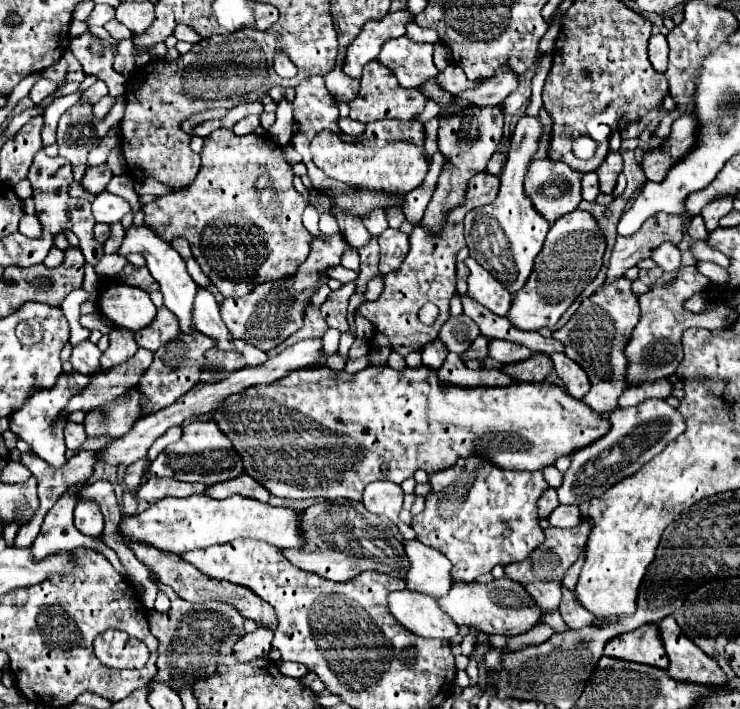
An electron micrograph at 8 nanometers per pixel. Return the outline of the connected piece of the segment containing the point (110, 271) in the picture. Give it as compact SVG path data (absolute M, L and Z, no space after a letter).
M117 253L103 255L99 263L94 267L94 270L98 275L114 277L126 264L128 264L127 258Z

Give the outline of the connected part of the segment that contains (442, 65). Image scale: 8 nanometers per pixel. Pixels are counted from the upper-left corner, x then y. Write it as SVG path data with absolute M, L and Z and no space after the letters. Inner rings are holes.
M437 41L434 44L433 60L438 70L443 71L453 63L451 50L444 43Z

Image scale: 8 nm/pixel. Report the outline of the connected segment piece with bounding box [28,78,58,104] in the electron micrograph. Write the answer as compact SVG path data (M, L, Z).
M40 78L40 80L34 84L34 88L30 90L30 94L28 94L28 96L30 96L30 100L32 100L34 104L42 104L42 100L44 100L44 98L48 98L56 88L58 88L58 86L56 86L54 82Z

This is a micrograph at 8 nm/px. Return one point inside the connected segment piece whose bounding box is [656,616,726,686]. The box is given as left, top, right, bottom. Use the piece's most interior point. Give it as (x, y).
(688, 663)

